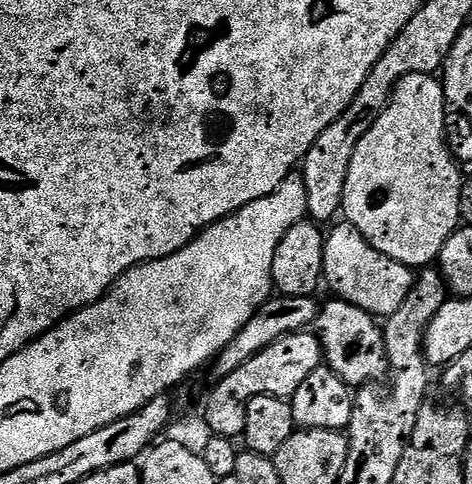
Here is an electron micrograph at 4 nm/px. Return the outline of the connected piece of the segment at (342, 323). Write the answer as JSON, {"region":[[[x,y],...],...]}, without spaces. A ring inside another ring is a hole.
{"region":[[[337,297],[319,306],[318,316],[314,318],[313,330],[320,336],[322,358],[325,366],[336,373],[352,389],[364,387],[378,381],[388,371],[386,342],[382,336],[383,328],[375,316],[364,309]]]}

